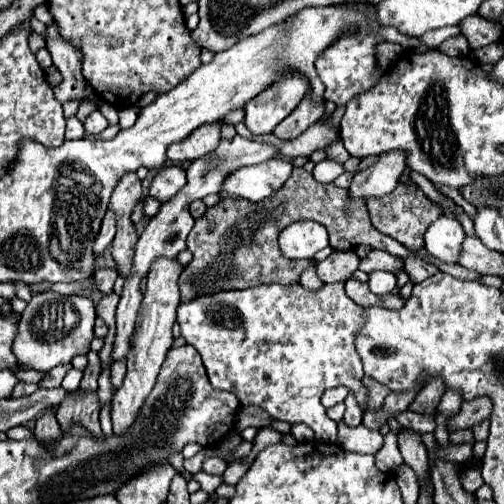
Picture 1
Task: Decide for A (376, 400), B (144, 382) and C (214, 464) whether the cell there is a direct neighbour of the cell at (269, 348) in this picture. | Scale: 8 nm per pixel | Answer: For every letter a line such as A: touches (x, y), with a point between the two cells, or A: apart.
A: touches (368, 391)
B: touches (176, 312)
C: apart

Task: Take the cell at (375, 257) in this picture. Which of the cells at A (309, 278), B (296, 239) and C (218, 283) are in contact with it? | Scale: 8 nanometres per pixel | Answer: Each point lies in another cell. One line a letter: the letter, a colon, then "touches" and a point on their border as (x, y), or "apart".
A: apart
B: apart
C: touches (388, 253)

